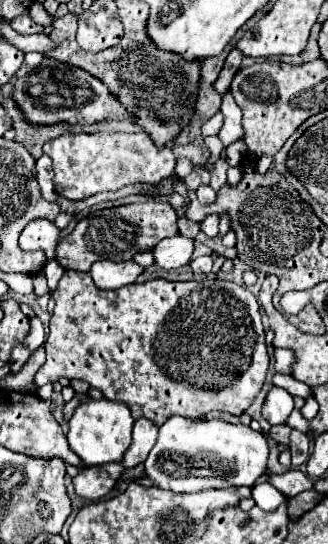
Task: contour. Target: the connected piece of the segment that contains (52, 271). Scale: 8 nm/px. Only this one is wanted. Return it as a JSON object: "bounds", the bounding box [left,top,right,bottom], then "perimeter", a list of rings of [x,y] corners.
{"bounds":[44,261,64,293],"perimeter":[[[48,261],[48,263],[44,265],[44,275],[48,277],[48,293],[54,291],[54,287],[56,287],[56,283],[58,283],[58,279],[62,277],[62,273],[64,273],[64,269],[62,269],[56,261]]]}

